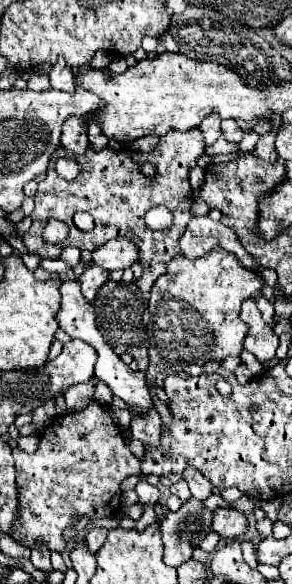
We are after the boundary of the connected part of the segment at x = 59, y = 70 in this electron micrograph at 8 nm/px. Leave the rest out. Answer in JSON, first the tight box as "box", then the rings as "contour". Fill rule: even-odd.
{"box":[49,58,75,92],"contour":[[[59,58],[53,64],[53,68],[49,72],[49,78],[51,78],[51,88],[55,88],[55,90],[63,90],[63,92],[73,92],[75,90],[73,72],[67,68],[63,58]]]}

